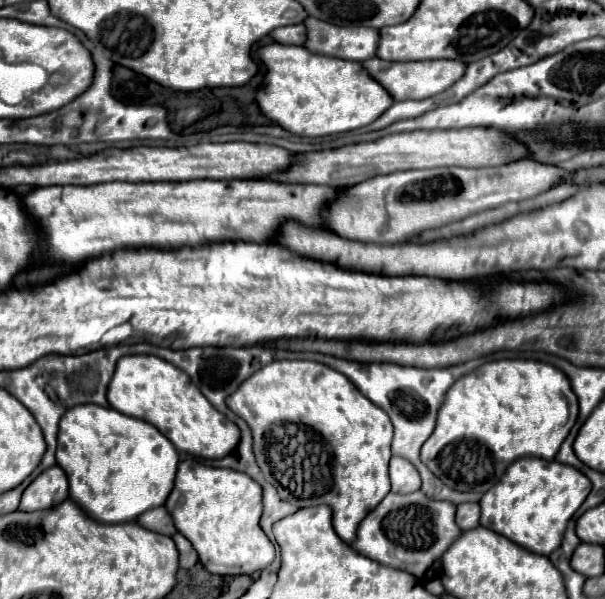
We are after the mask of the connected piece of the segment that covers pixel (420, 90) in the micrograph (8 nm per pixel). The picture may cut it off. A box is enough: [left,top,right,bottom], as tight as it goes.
[362,59,466,101]

